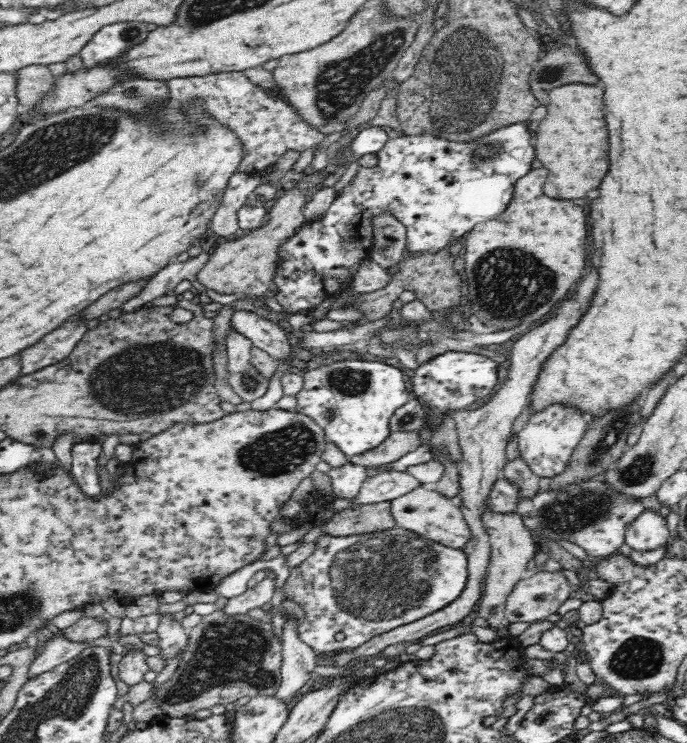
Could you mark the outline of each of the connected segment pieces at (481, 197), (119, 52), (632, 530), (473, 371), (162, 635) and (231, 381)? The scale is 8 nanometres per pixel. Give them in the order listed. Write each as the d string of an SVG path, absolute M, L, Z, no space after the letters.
M522 122L518 124L512 124L502 127L496 131L487 133L485 132L482 137L478 137L472 142L448 142L443 138L438 138L437 136L430 136L429 134L420 134L420 136L406 136L403 134L402 137L397 137L395 139L390 139L378 152L379 163L376 167L371 169L360 168L359 173L356 178L353 180L351 185L345 190L345 193L341 194L336 200L334 200L333 205L329 209L327 216L319 222L308 223L297 233L297 236L294 236L293 240L290 240L284 247L278 250L280 253L280 259L283 260L277 274L275 275L273 285L279 288L279 294L277 295L276 300L280 303L286 313L301 312L307 313L314 310L318 305L321 304L326 298L332 296L333 294L338 293L342 288L342 282L345 282L344 288L350 287L349 280L350 276L354 274L354 266L360 262L360 259L369 256L372 245L372 218L382 212L392 213L399 221L406 225L408 231L408 243L406 245L405 253L419 253L422 251L437 251L446 246L450 246L456 240L466 235L476 224L480 222L486 222L486 220L494 220L510 202L512 194L514 194L514 184L516 184L520 176L524 176L528 170L530 170L530 162L534 158L534 148L530 146L532 136L532 126L529 122Z
M120 22L100 28L100 32L94 34L94 38L85 44L79 54L83 68L118 66L130 48L146 42L148 32L147 25L142 23Z
M645 508L625 530L625 542L632 549L652 550L658 545L666 545L670 530L666 517L660 511Z
M455 351L444 352L438 358L432 358L430 362L422 364L415 372L413 382L409 382L412 396L420 399L424 406L428 407L429 418L426 424L436 427L439 423L438 411L445 414L447 410L473 408L482 400L486 400L488 394L494 392L496 384L498 373L494 360L480 354Z
M158 613L159 625L155 632L159 636L160 653L167 660L176 656L176 653L186 646L189 638L189 630L180 625L180 621L174 619L174 613Z
M232 328L231 334L227 339L227 372L228 376L226 378L226 382L228 382L228 386L232 388L234 394L238 394L240 396L240 400L242 402L254 402L258 400L258 398L262 398L269 386L269 378L263 376L250 362L251 359L251 346L252 344L246 337L242 337L240 333L234 333L234 328Z

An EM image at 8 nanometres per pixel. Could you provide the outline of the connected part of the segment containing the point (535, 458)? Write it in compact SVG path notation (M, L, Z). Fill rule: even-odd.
M552 403L536 409L522 430L517 433L519 454L528 463L532 472L546 482L563 474L568 468L571 454L582 440L588 423L589 418L586 420L582 409L572 403Z

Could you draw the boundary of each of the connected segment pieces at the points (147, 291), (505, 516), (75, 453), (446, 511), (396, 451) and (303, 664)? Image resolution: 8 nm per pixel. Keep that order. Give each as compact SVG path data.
M202 251L197 256L189 256L186 262L178 261L166 266L150 278L146 288L136 298L123 304L123 312L132 312L150 304L150 301L162 296L166 290L174 289L182 280L196 282L196 275L210 261L210 256L208 252Z
M490 501L483 502L483 509L479 516L480 522L486 531L491 546L490 564L484 578L482 596L478 602L479 615L486 618L492 629L504 630L508 627L509 621L505 617L505 604L514 590L514 586L526 578L528 562L534 559L535 546L533 533L523 523L523 518L518 511L496 512L492 509Z
M101 442L96 444L74 444L71 448L73 478L79 491L89 500L100 498L100 479L96 468L96 460L102 450Z
M432 486L414 488L394 500L390 500L390 503L392 503L392 516L398 527L414 531L438 544L458 550L466 548L466 544L472 540L472 531L470 531L461 508L452 499L448 499L438 490L434 490Z
M400 431L392 432L378 448L364 452L360 456L350 456L350 460L356 464L364 465L368 468L381 464L390 464L400 460L402 456L406 456L408 452L412 452L425 443L422 431Z
M293 618L285 622L280 641L281 686L275 696L288 703L312 678L311 672L316 666L315 660L318 654L298 638Z

